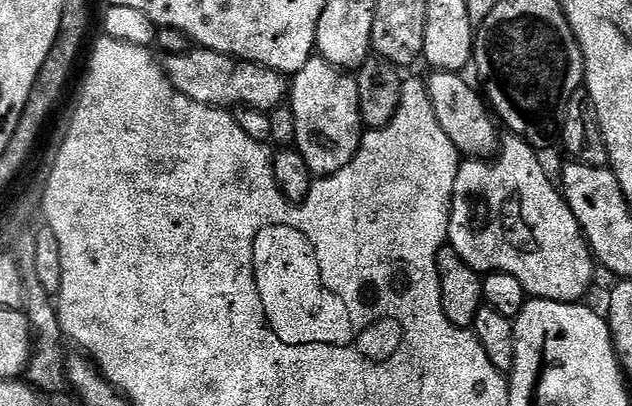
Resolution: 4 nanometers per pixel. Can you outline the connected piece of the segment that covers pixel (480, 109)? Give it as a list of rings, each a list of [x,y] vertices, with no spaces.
[[[433,71],[430,76],[427,79],[429,100],[433,103],[439,125],[443,125],[443,133],[451,137],[451,145],[455,145],[457,152],[465,157],[481,157],[492,152],[499,139],[498,124],[482,92],[476,86],[473,88],[464,79],[466,77],[464,74],[455,71]]]

